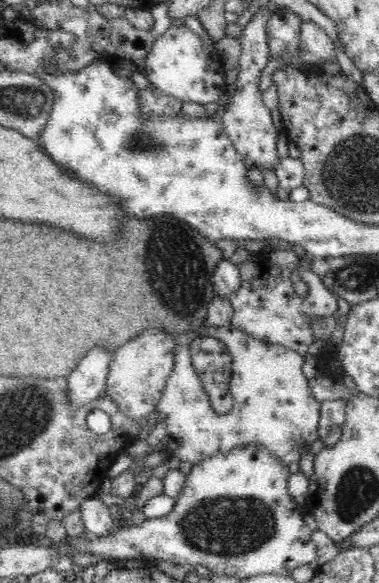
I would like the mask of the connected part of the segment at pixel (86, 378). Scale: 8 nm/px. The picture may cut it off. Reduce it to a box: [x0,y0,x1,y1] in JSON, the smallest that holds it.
[67,349,113,407]

